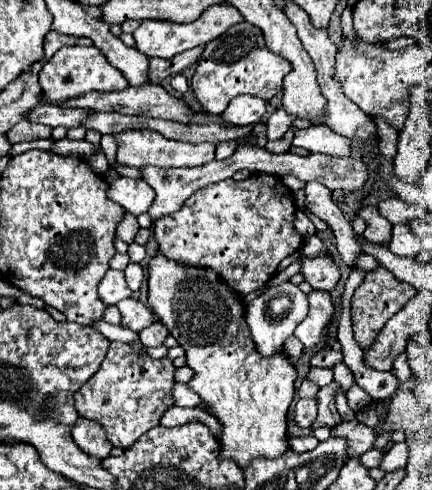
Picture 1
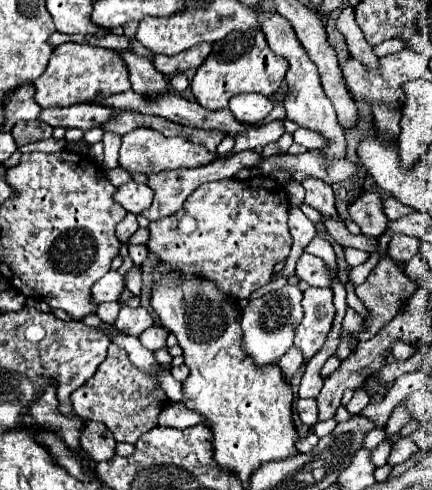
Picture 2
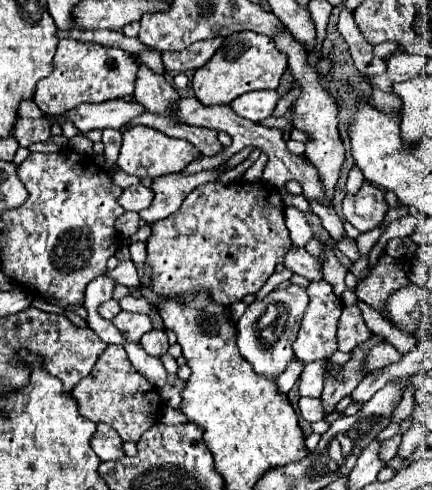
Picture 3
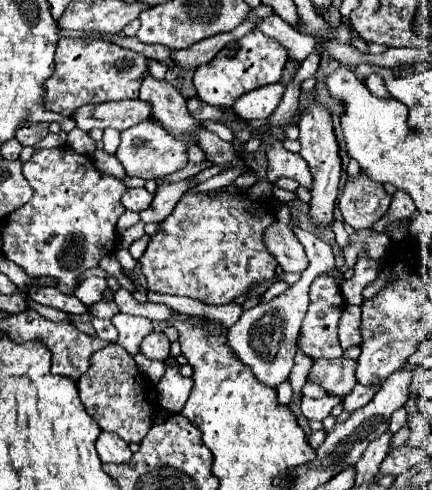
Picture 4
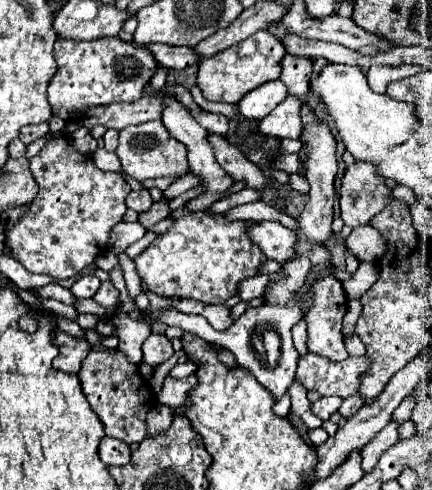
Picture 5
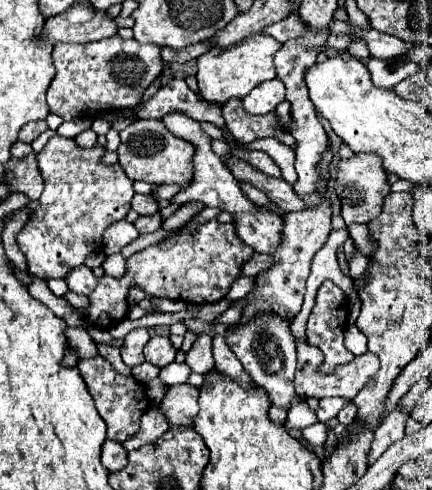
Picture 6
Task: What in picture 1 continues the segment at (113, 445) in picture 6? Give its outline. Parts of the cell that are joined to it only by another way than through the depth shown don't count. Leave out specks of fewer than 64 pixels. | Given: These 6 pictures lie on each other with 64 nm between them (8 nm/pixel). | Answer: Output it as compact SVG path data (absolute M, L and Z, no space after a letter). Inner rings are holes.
M78 418L76 426L72 428L72 438L92 458L104 460L112 452L112 444L106 438L106 432L98 422L92 422L92 420L86 420L86 418Z

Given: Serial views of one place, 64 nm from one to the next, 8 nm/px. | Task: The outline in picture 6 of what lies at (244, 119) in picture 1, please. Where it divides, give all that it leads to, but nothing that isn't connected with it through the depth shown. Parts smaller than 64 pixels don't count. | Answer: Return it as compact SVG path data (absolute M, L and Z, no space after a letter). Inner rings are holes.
M274 78L268 84L260 84L256 86L244 100L244 110L248 110L248 114L266 114L272 112L286 96L286 88L282 84L282 80Z

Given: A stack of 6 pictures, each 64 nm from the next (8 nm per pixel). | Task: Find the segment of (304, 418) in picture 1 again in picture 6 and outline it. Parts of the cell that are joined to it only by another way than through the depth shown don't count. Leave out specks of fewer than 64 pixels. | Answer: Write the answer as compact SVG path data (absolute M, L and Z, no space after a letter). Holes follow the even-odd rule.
M328 398L328 400L320 400L320 406L318 406L318 410L316 410L318 420L320 420L320 422L328 422L328 420L336 418L338 412L340 412L344 406L348 406L348 402L350 402L350 400L346 400L346 398Z

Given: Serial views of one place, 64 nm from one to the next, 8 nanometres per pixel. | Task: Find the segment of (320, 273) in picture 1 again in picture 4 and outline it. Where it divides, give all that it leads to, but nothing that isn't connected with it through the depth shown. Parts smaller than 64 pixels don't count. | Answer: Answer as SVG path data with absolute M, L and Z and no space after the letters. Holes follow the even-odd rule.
M286 206L280 208L280 220L276 220L276 224L270 224L264 230L264 244L284 272L302 272L308 266L308 258L304 256L302 244L288 228Z

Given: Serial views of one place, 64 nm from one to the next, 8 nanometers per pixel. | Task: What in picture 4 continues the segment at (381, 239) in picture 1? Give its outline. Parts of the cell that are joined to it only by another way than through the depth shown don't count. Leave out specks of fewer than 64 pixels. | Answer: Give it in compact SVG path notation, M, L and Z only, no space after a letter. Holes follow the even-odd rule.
M360 170L354 178L348 178L338 208L346 224L354 230L362 230L378 222L390 208L390 202L392 196L384 190L384 186Z

